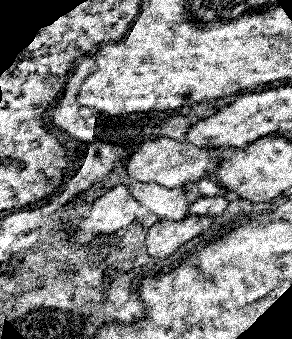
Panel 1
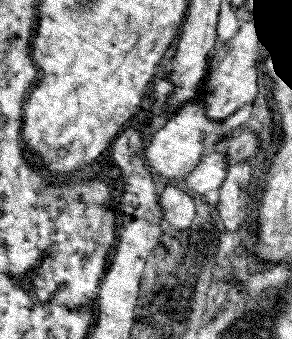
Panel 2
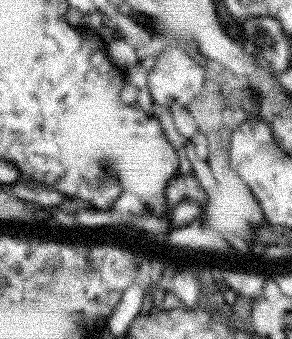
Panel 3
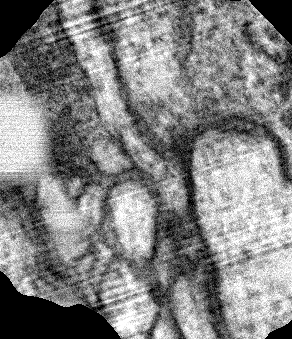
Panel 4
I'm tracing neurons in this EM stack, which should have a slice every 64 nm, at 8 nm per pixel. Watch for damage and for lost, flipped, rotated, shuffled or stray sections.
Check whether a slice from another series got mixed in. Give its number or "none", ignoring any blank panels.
3

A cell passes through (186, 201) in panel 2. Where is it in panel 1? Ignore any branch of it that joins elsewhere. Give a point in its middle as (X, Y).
(116, 209)

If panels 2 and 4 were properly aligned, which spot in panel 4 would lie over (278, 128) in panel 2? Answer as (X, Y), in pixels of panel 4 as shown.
(61, 275)

